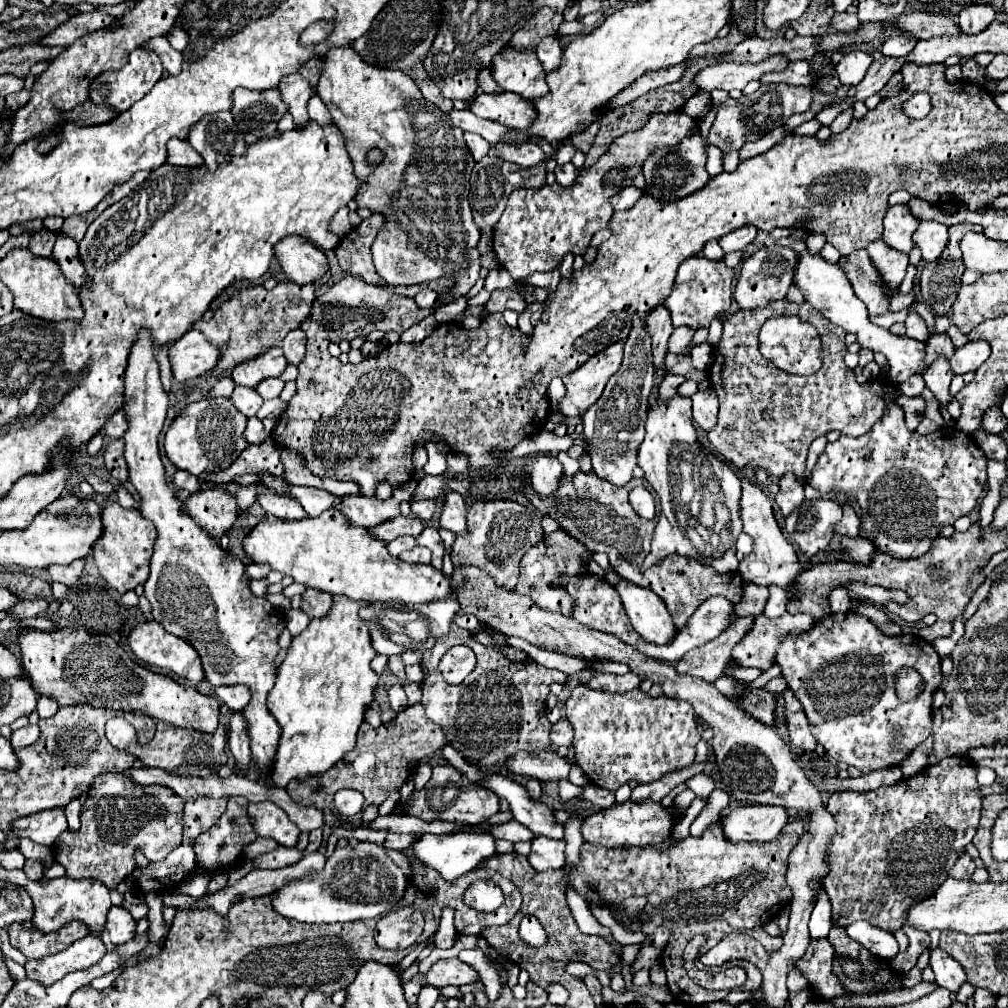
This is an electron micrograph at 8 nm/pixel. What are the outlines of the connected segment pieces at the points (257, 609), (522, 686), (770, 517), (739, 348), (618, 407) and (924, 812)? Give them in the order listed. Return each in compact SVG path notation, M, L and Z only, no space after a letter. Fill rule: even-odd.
M146 329L138 333L138 341L128 359L124 411L128 415L124 457L130 469L130 483L136 487L142 501L140 515L158 529L144 595L152 605L154 621L162 623L168 633L194 645L206 679L208 675L222 675L224 685L242 683L250 687L252 699L242 713L248 721L252 757L258 761L258 779L262 781L262 773L266 773L266 765L270 765L274 757L274 747L278 747L280 729L274 717L270 717L266 697L276 681L272 661L280 651L278 637L286 629L286 617L274 609L266 597L256 597L250 591L244 563L222 549L220 541L208 537L208 533L186 513L178 495L168 487L158 451L158 435L166 419L168 395L162 389L158 361Z
M452 625L448 635L440 637L432 649L424 651L422 659L424 681L422 681L422 705L426 707L426 717L442 725L446 737L464 755L466 761L478 763L482 769L506 775L502 761L520 749L544 751L550 747L548 731L550 723L546 719L546 697L550 683L564 683L568 677L562 671L530 663L526 667L508 663L500 651L484 647L472 639L472 631ZM452 645L466 645L476 653L474 671L460 685L450 685L438 671L440 657ZM488 681L492 685L488 685ZM490 695L490 697L482 697Z
M742 477L742 499L740 499L740 519L744 523L744 533L750 535L754 539L754 549L752 553L738 565L738 573L742 575L744 581L752 581L756 585L770 585L776 583L780 585L788 597L796 597L798 591L794 587L794 581L798 577L798 571L802 571L802 565L796 557L794 547L786 541L786 537L782 535L776 517L774 517L774 509L772 509L772 501L766 497L766 493L750 483L750 479Z
M780 301L766 309L730 315L724 321L724 335L714 347L712 369L708 371L708 379L720 397L718 423L708 431L708 441L736 467L762 467L776 477L782 477L786 471L804 473L810 443L828 431L836 429L852 437L870 431L870 425L886 409L886 401L880 397L882 389L894 389L888 381L884 385L878 379L858 385L856 375L842 361L846 353L846 331L826 321L818 311L814 311L814 327L826 351L826 371L820 369L816 375L800 377L770 365L758 349L758 333L766 319L794 313L796 305Z
M634 319L632 331L624 341L624 361L620 371L610 377L600 399L582 415L584 439L588 441L588 451L592 457L594 471L598 473L598 477L614 481L614 485L626 485L632 479L632 471L636 467L636 449L644 437L644 421L648 413L648 397L652 393L652 387L654 387L654 361L650 353L650 333L646 331L646 323L642 319Z
M946 757L946 761L940 761L936 765L930 765L928 769L924 769L922 773L914 775L914 777L906 777L902 781L898 781L896 785L882 785L882 789L876 791L866 791L866 793L856 793L856 791L838 791L832 793L832 797L828 799L826 809L830 811L830 815L836 819L836 835L828 847L828 875L822 879L824 891L830 899L832 905L832 919L836 921L836 925L846 927L846 923L850 921L858 921L858 919L866 919L872 925L884 929L884 931L898 931L902 929L902 925L906 923L906 913L912 905L924 901L926 897L934 895L938 885L942 885L942 881L948 879L948 871L954 865L954 861L964 853L966 845L972 841L976 829L978 829L978 821L980 821L980 809L982 809L982 797L978 795L978 783L976 783L976 769L970 765L970 761L962 759L962 757Z

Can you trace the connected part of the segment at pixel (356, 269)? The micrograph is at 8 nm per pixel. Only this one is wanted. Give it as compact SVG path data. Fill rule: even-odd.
M374 213L368 221L362 221L362 225L354 227L348 235L344 235L334 249L338 263L346 273L360 275L366 283L372 283L372 285L382 285L382 279L376 275L376 269L370 257L372 233L380 225L382 225L380 215Z

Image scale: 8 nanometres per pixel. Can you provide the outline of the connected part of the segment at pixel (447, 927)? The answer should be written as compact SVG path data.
M444 909L440 927L434 935L434 943L440 949L452 949L454 947L454 939L456 939L456 929L454 929L454 913L452 909Z

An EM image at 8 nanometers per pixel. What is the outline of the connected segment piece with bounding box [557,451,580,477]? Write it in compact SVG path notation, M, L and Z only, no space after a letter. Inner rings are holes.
M560 451L557 458L563 466L564 474L569 477L574 475L574 473L580 469L578 460L569 457L565 451Z

